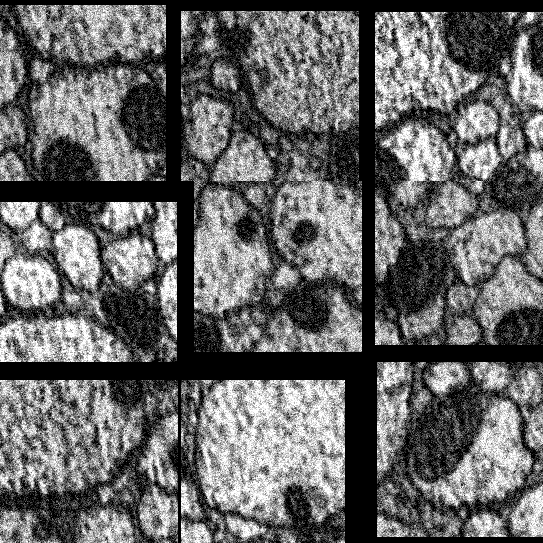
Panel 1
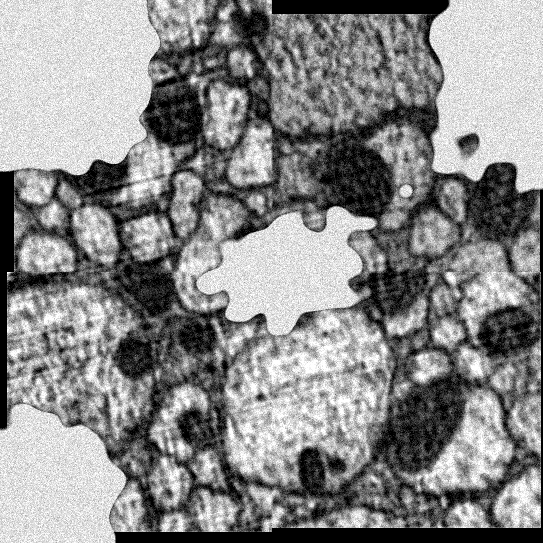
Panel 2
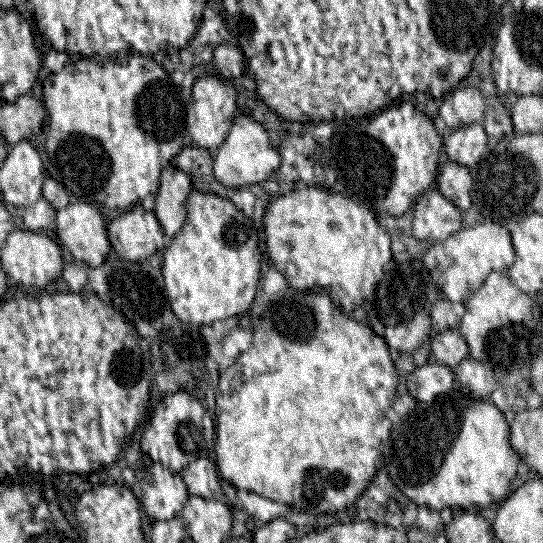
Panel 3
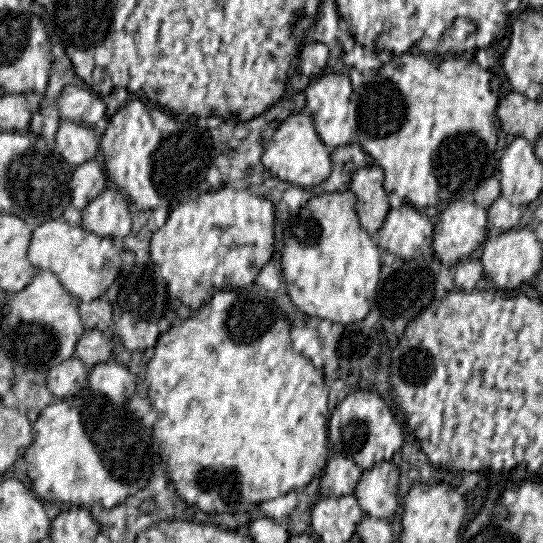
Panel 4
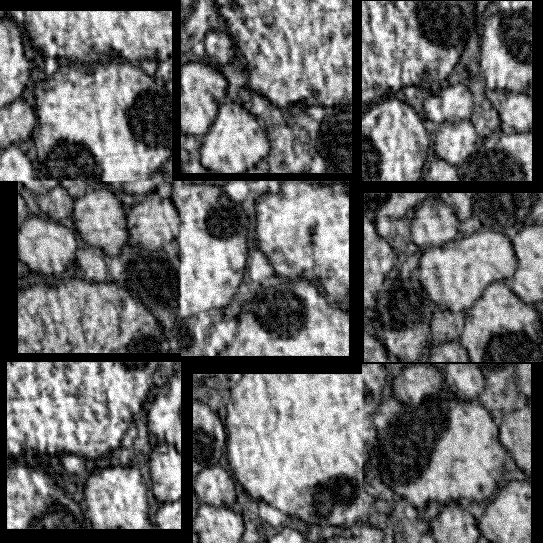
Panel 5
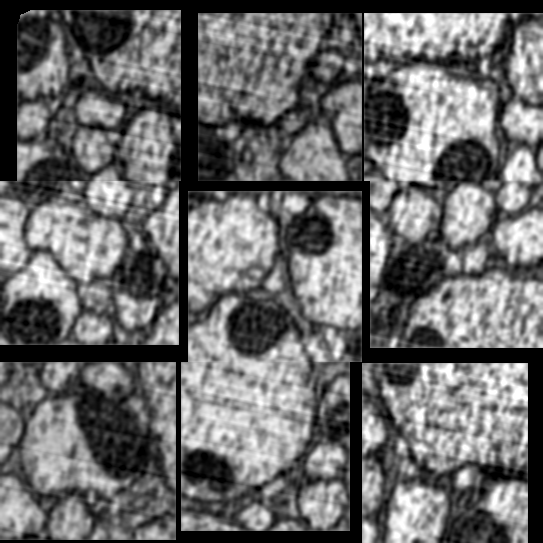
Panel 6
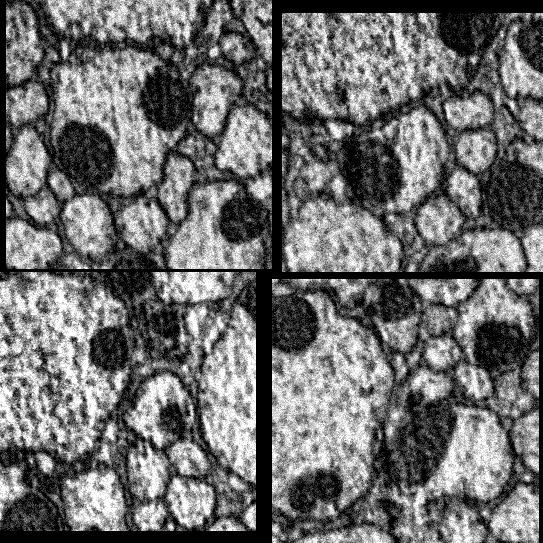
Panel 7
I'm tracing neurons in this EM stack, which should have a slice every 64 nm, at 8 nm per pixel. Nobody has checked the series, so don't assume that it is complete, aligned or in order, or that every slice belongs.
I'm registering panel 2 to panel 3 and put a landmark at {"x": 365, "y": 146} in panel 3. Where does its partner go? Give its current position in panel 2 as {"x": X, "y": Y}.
{"x": 362, "y": 159}

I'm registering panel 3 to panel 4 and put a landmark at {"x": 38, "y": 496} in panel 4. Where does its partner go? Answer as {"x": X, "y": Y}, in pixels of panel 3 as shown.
{"x": 504, "y": 496}

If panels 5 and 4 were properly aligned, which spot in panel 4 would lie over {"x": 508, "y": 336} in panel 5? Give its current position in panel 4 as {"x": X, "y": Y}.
{"x": 35, "y": 324}

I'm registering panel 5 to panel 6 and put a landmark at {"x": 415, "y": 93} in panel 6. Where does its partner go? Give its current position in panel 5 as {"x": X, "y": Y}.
{"x": 119, "y": 91}

